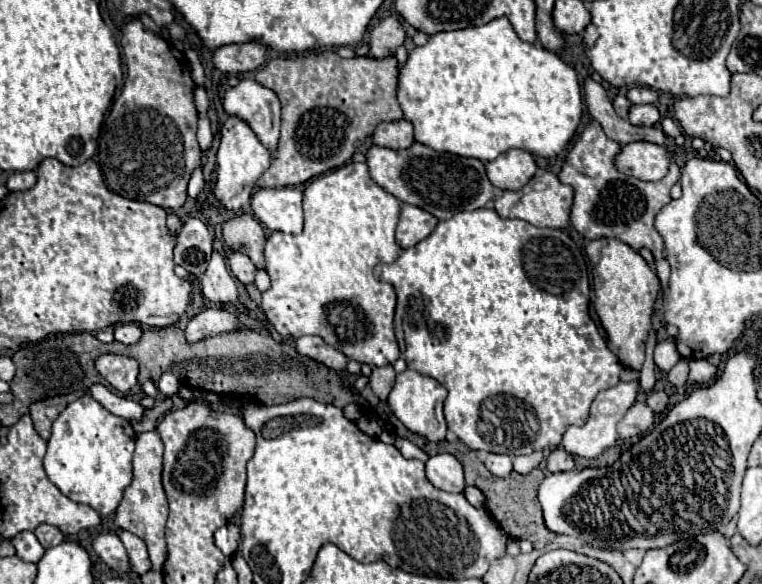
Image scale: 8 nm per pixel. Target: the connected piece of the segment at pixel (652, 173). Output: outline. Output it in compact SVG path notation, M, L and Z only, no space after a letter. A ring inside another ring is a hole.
M629 143L617 155L617 167L641 181L659 181L667 175L671 157L663 145L655 143Z

